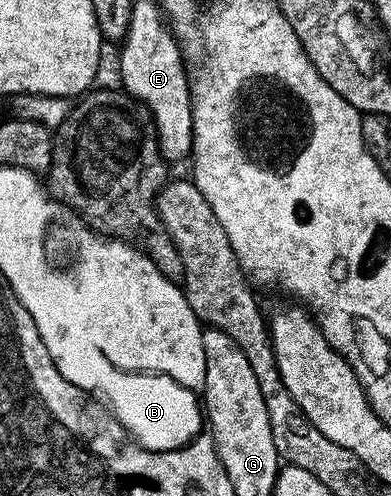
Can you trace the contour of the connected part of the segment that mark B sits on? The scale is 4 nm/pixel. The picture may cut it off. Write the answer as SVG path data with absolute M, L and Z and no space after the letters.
M111 368L110 378L111 388L103 388L99 396L139 447L149 452L175 452L202 435L205 416L200 399L175 379L155 373L115 371L115 368Z

